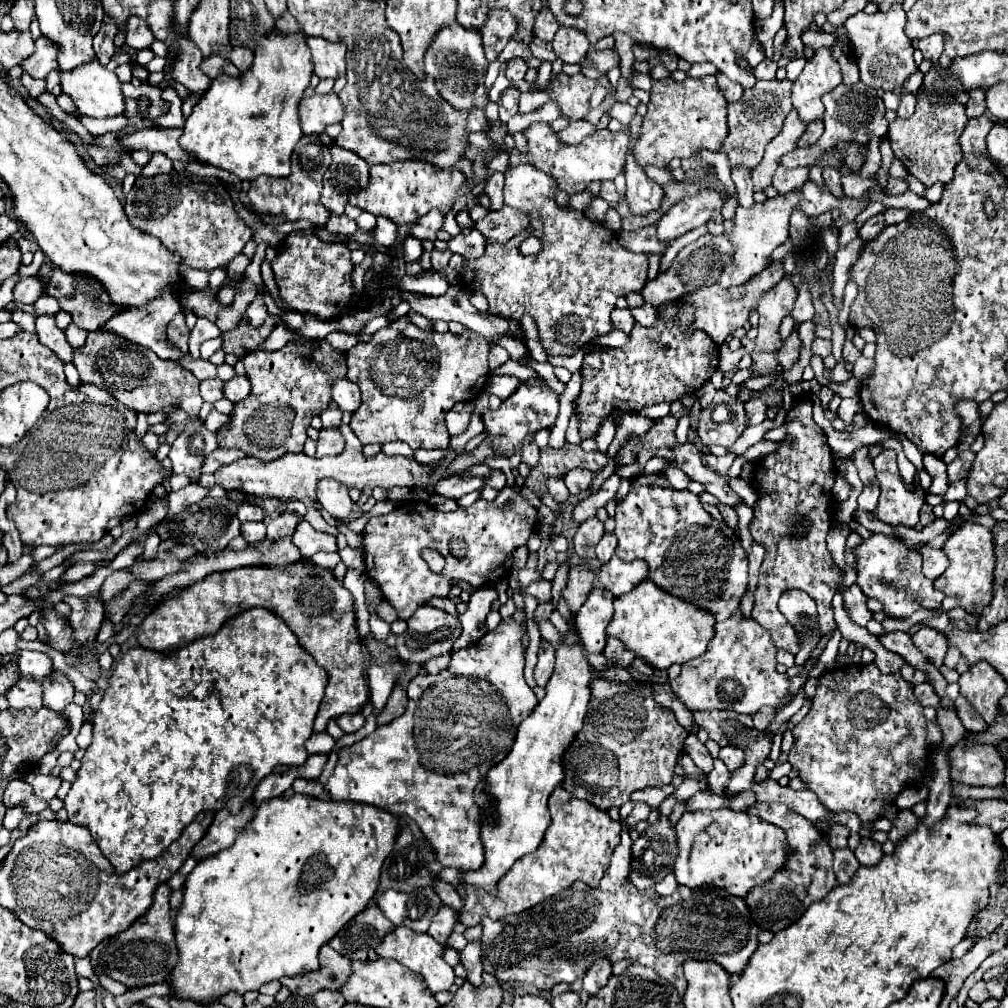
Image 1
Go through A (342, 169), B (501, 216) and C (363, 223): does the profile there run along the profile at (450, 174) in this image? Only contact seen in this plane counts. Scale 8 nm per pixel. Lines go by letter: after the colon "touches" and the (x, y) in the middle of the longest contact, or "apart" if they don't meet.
A: touches (361, 187)
B: apart
C: touches (370, 213)

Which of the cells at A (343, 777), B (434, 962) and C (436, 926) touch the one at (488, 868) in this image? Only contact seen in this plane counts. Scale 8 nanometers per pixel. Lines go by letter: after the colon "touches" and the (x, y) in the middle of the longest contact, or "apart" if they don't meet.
A: touches (505, 757)
B: apart
C: apart

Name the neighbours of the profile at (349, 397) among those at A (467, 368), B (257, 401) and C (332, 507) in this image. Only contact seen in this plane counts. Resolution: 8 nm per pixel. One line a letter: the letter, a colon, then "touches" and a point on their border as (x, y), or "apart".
A: touches (359, 390)
B: touches (333, 384)
C: apart

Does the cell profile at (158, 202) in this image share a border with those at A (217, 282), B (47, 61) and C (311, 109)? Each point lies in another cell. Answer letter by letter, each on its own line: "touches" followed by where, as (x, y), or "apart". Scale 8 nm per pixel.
A: touches (217, 267)
B: apart
C: apart

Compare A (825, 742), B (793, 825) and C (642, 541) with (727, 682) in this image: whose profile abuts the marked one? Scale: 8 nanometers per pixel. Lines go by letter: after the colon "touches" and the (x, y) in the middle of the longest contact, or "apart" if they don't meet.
A: apart
B: apart
C: touches (728, 616)

